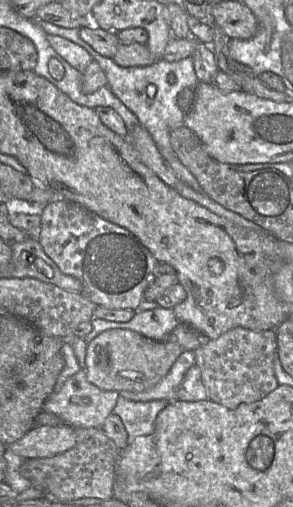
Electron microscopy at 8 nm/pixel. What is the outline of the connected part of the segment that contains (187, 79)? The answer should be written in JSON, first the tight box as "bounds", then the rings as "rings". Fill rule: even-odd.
{"bounds":[36,21,263,231],"rings":[[[45,21],[36,22],[46,32],[46,34],[63,37],[84,48],[101,66],[107,78],[107,86],[113,94],[138,118],[139,124],[150,133],[162,157],[174,170],[179,182],[173,187],[173,189],[179,195],[197,203],[198,205],[208,209],[210,212],[232,222],[237,226],[255,231],[263,231],[263,229],[254,222],[225,209],[205,194],[196,178],[192,175],[188,168],[180,162],[172,149],[170,133],[184,124],[185,116],[185,113],[177,104],[178,95],[185,88],[195,89],[196,85],[199,83],[195,73],[192,56],[175,62],[169,62],[161,58],[149,66],[121,67],[117,65],[113,59],[101,56],[88,43],[82,40],[79,35],[80,29],[59,27]],[[169,74],[174,74],[176,77],[175,82],[172,84],[168,81]],[[150,84],[156,87],[156,93],[153,98],[150,98],[147,95],[147,87]]]}

